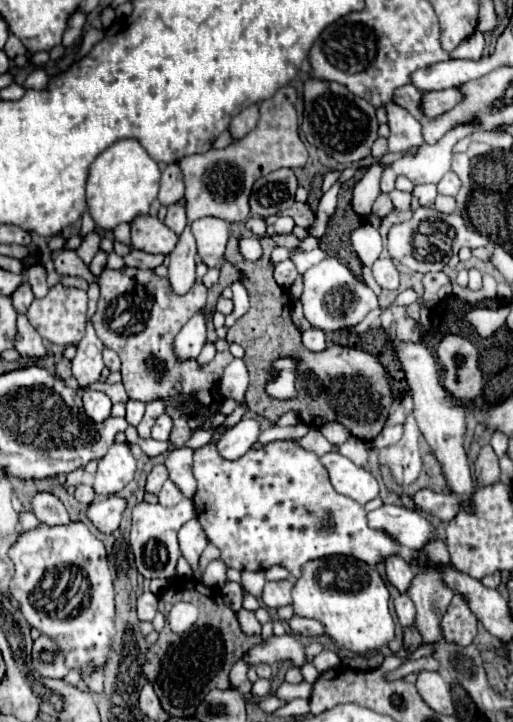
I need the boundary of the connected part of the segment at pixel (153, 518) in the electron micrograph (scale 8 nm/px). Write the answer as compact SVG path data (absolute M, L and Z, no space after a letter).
M184 498L180 504L174 508L166 508L162 504L148 504L140 502L132 510L132 532L130 532L130 542L132 550L136 556L136 566L138 572L152 580L152 578L174 578L176 576L176 562L180 558L180 546L178 546L178 530L188 522L196 518L194 502L190 498Z

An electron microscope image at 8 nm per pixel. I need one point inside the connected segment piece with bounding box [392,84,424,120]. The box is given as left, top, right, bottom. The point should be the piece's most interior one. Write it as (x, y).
(407, 96)

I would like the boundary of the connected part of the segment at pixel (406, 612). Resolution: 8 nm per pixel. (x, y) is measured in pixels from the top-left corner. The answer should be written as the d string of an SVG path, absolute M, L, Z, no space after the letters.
M400 594L396 600L394 600L394 608L396 608L396 614L398 614L398 620L404 628L410 628L414 626L414 618L416 618L416 608L412 604L412 600L406 596L406 594Z

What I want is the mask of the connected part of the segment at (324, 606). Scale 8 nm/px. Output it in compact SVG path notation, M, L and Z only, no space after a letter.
M330 556L304 564L300 572L292 588L294 614L322 622L326 636L336 646L354 654L366 654L380 650L394 638L394 618L388 608L390 592L374 566L352 556Z

